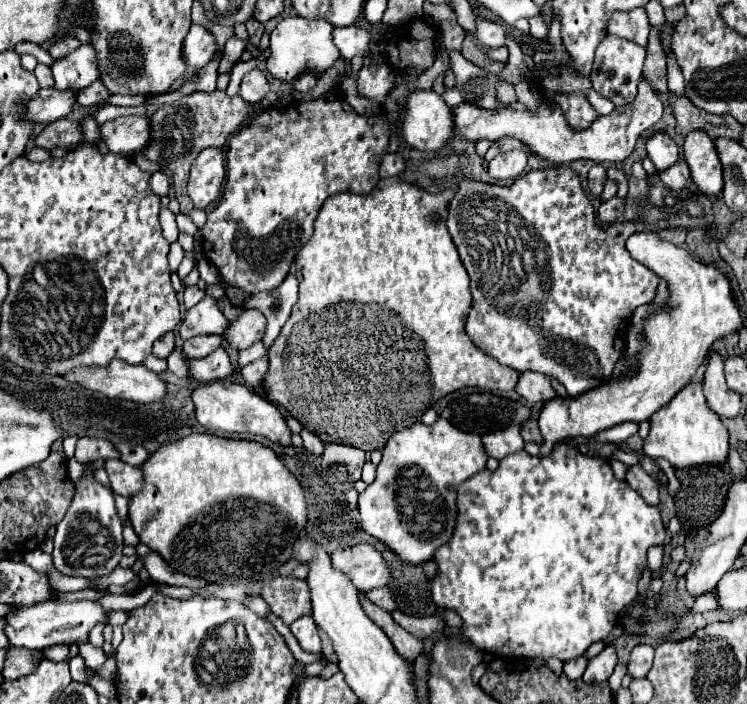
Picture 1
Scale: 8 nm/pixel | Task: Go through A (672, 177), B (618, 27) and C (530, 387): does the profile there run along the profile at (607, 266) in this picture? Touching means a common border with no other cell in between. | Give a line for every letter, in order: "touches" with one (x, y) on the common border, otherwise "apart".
A: apart
B: apart
C: touches (536, 371)

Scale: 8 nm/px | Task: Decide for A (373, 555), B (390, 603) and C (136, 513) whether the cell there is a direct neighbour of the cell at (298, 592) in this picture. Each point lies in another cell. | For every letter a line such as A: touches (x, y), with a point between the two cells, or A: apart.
A: apart
B: apart
C: touches (269, 579)

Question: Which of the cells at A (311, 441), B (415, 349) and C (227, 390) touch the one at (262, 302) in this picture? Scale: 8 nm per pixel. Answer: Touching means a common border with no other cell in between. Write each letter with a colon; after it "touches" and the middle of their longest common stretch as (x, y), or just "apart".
A: apart
B: touches (291, 307)
C: apart

